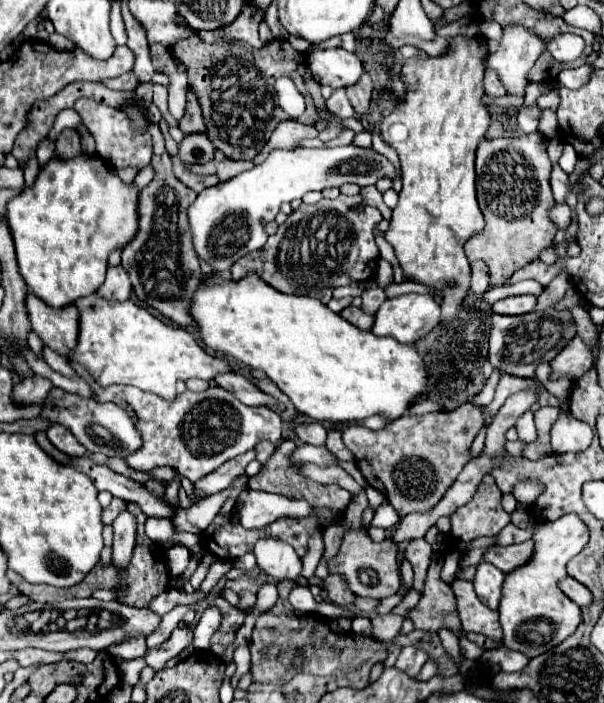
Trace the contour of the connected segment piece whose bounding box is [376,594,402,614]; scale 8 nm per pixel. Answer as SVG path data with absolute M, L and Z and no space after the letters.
M394 594L394 596L390 596L390 598L384 598L384 600L380 600L380 604L378 604L378 614L388 614L396 604L400 604L400 600L402 600L402 594Z

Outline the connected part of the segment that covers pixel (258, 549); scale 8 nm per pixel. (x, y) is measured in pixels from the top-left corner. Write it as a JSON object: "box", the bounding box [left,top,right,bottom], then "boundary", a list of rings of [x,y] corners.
{"box":[254,538,302,580],"boundary":[[[262,538],[254,546],[256,564],[274,580],[298,580],[302,562],[294,548],[278,538]]]}

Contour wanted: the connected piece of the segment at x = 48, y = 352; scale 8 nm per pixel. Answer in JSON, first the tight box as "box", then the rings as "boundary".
{"box":[43,344,74,376],"boundary":[[[45,344],[43,345],[43,359],[53,370],[62,372],[66,376],[74,376],[74,372],[70,370],[68,361]]]}

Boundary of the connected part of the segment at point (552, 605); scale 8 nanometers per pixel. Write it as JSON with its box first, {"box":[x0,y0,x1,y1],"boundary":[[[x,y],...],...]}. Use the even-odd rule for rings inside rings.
{"box":[500,514,588,658],"boundary":[[[564,514],[562,518],[554,522],[546,522],[536,528],[534,532],[534,558],[522,568],[514,570],[514,574],[506,576],[506,582],[502,586],[502,600],[500,600],[500,624],[504,630],[504,644],[512,650],[522,652],[528,658],[534,658],[538,654],[544,654],[546,650],[562,644],[568,636],[572,636],[582,622],[580,606],[570,602],[560,590],[558,580],[566,576],[566,562],[574,558],[586,544],[588,544],[588,528],[580,520],[578,514]],[[536,618],[546,618],[552,624],[556,624],[554,630],[550,630],[548,638],[542,638],[542,634],[520,634],[520,624]]]}

